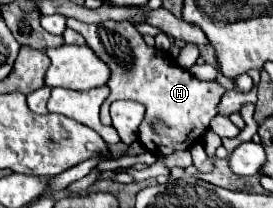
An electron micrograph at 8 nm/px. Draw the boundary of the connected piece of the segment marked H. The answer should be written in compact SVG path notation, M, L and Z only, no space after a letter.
M67 19L67 27L75 29L77 33L81 33L87 41L87 45L111 67L111 79L107 83L107 87L111 89L111 95L107 97L107 101L101 107L101 121L105 125L111 125L111 117L109 117L109 105L115 99L131 99L137 101L141 105L145 105L145 119L139 125L139 141L143 143L143 147L155 155L167 155L173 153L177 149L189 149L191 145L199 143L203 139L203 135L209 129L211 119L217 115L217 103L221 99L221 95L225 93L225 89L215 83L215 81L199 81L197 77L193 77L187 69L173 65L169 55L161 53L155 47L147 47L147 43L143 41L143 37L135 31L135 27L129 21L107 21L107 23L81 23L77 19Z

